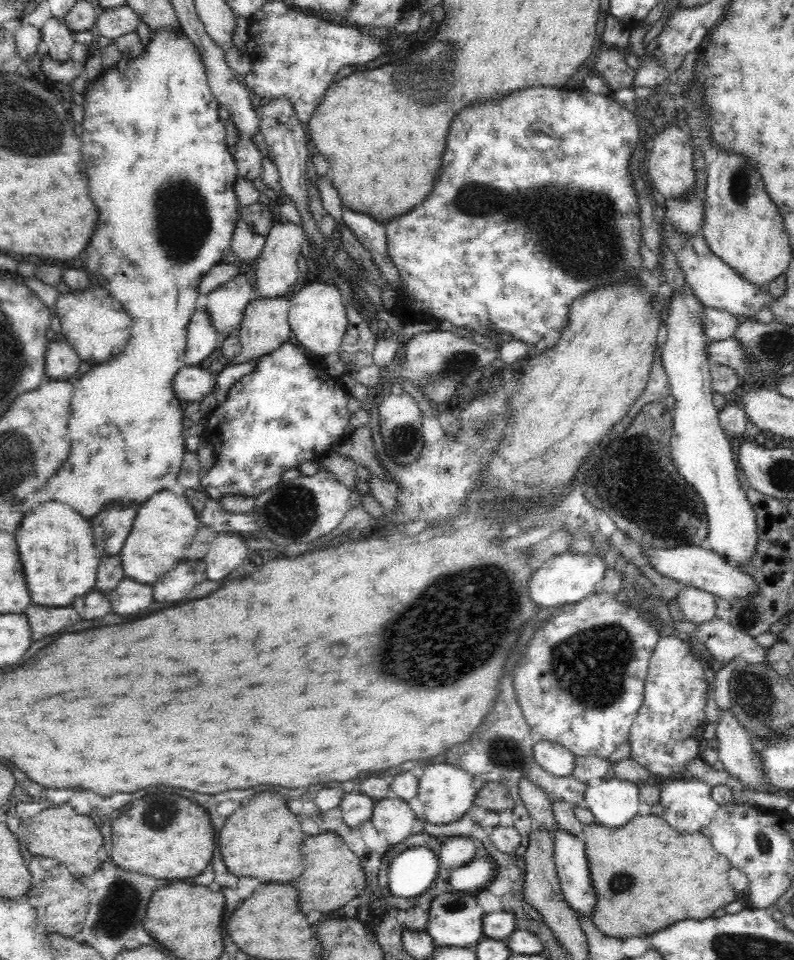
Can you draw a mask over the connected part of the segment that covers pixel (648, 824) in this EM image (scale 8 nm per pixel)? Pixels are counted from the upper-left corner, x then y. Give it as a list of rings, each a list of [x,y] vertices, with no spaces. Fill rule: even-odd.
[[[638,813],[632,820],[618,828],[608,828],[600,823],[592,823],[591,825],[583,825],[582,839],[585,843],[585,855],[588,861],[589,877],[591,887],[595,892],[595,903],[593,909],[590,911],[589,917],[594,926],[604,935],[610,939],[627,939],[630,937],[650,937],[680,920],[704,920],[710,918],[712,912],[717,908],[723,908],[732,899],[735,898],[733,888],[728,880],[728,869],[731,864],[725,856],[718,854],[713,850],[712,843],[705,832],[694,834],[678,834],[673,828],[669,827],[659,816],[656,815],[640,815]]]

